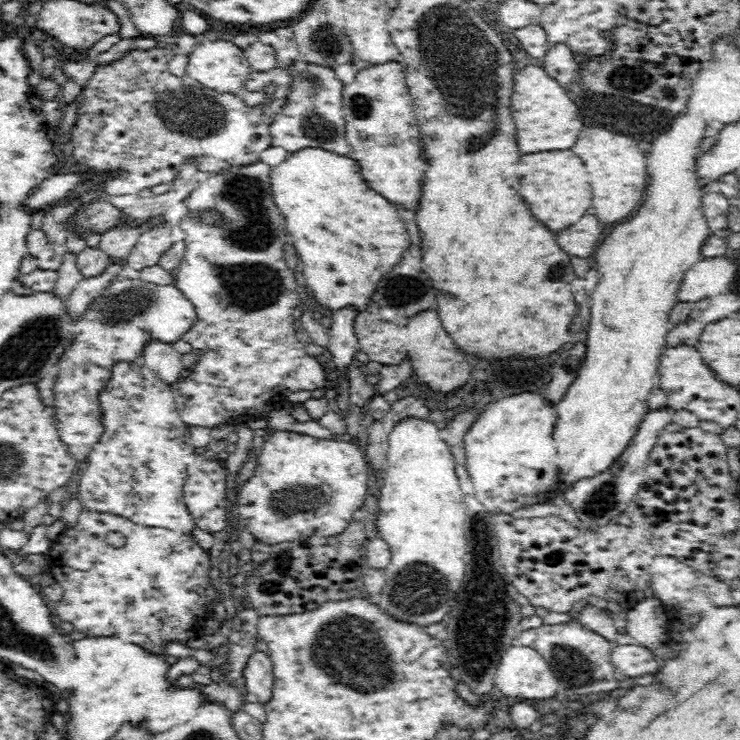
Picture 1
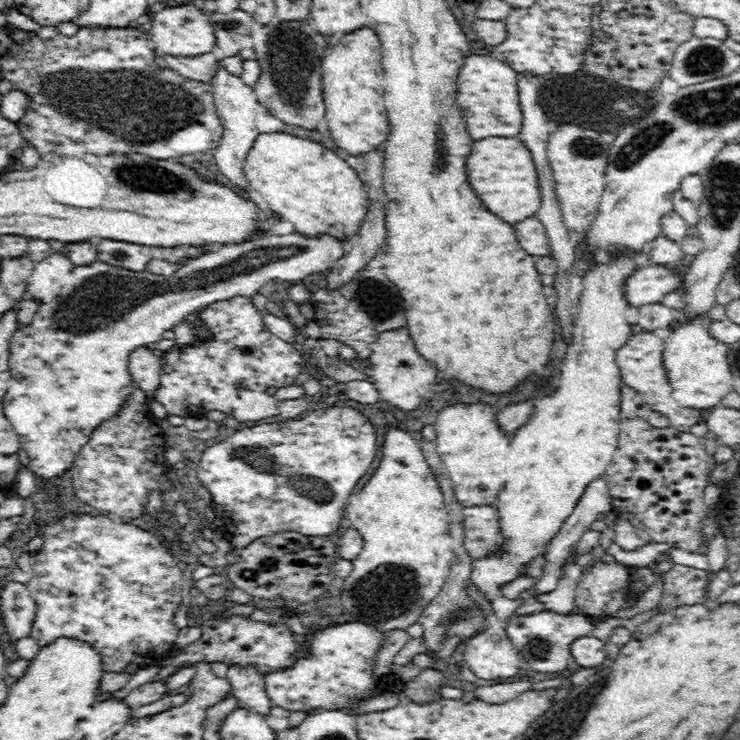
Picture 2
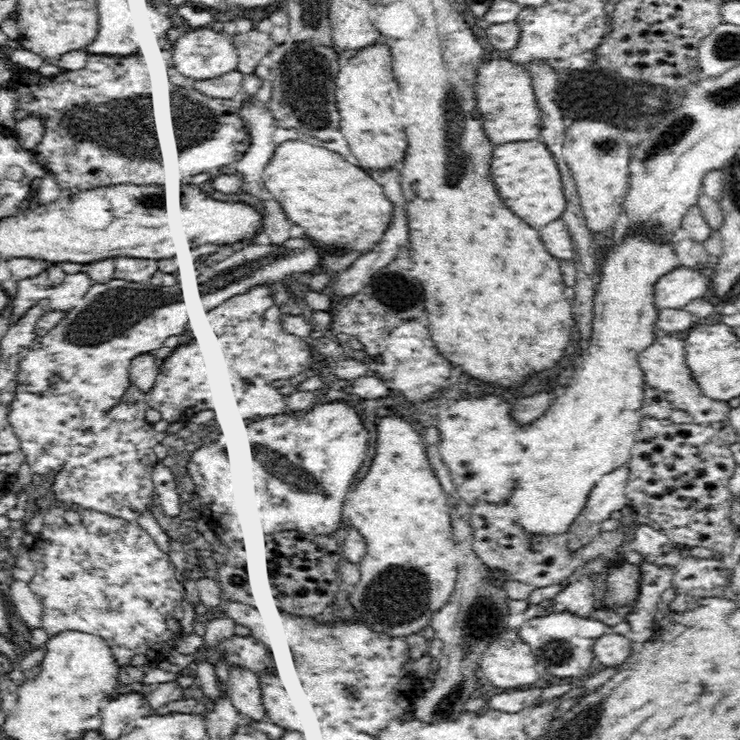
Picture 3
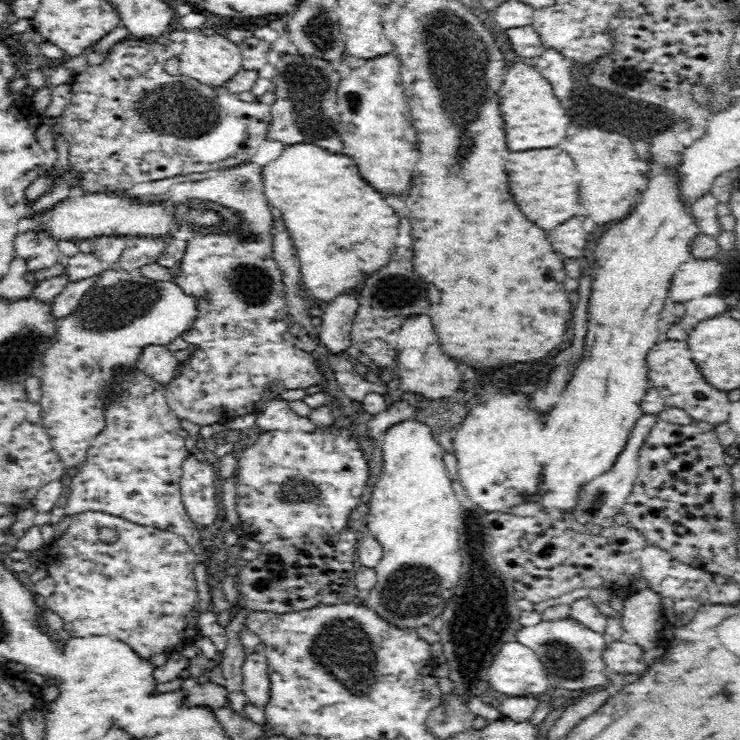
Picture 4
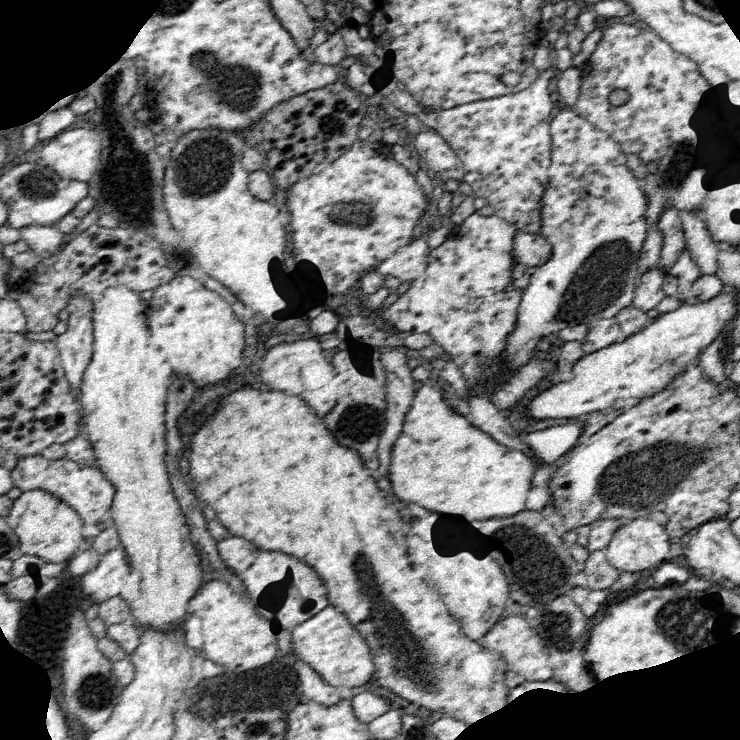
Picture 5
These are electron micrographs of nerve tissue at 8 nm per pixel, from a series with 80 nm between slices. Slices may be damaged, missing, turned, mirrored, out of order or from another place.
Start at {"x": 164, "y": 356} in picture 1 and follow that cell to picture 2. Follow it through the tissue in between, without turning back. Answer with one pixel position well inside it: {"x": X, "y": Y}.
{"x": 143, "y": 367}

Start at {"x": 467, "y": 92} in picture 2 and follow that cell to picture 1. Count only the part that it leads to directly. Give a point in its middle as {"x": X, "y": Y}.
{"x": 546, "y": 119}

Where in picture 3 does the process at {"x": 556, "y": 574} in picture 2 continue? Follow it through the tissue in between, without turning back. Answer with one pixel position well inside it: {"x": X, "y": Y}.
{"x": 607, "y": 496}

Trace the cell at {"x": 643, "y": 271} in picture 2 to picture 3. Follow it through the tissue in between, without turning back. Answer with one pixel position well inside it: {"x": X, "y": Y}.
{"x": 673, "y": 290}

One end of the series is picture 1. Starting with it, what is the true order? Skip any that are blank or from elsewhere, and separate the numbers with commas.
1, 4, 5, 3, 2

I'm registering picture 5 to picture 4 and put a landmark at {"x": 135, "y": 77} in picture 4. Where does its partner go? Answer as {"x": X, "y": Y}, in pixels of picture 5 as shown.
{"x": 685, "y": 492}

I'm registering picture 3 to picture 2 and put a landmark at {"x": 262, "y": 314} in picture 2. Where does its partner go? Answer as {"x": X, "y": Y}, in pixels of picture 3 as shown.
{"x": 270, "y": 307}

